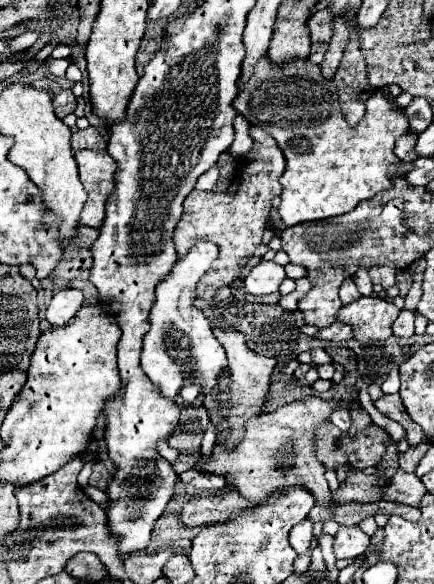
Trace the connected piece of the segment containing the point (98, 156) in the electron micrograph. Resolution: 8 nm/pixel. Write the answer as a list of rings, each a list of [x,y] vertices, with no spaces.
[[[77,151],[75,161],[79,167],[79,179],[87,191],[87,201],[79,215],[79,223],[99,229],[105,217],[107,195],[115,187],[113,157],[107,151]]]

